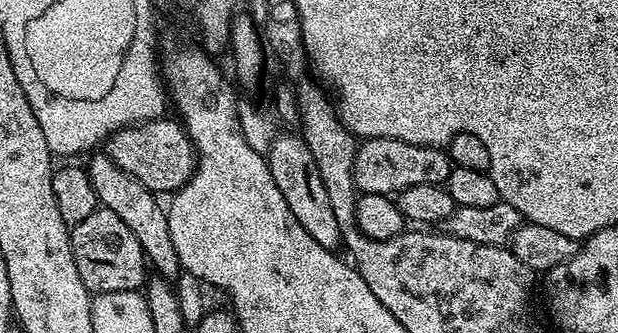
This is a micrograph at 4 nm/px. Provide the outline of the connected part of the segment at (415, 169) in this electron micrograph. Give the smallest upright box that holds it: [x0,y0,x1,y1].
[355,138,453,196]

